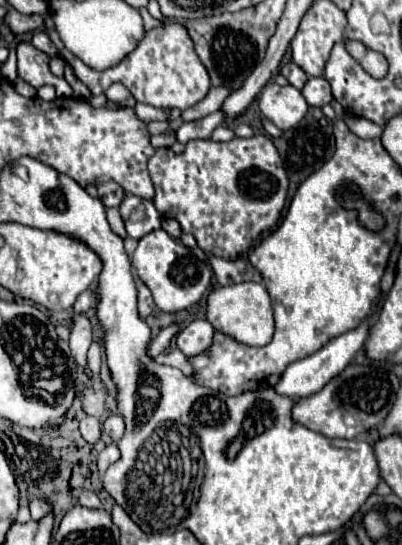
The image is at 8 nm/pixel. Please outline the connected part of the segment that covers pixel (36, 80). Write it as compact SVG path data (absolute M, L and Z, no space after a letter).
M21 41L17 47L17 73L23 81L33 85L35 89L41 85L53 85L57 89L57 97L73 97L73 89L65 79L55 77L49 71L51 57L39 49L35 49L31 43Z

